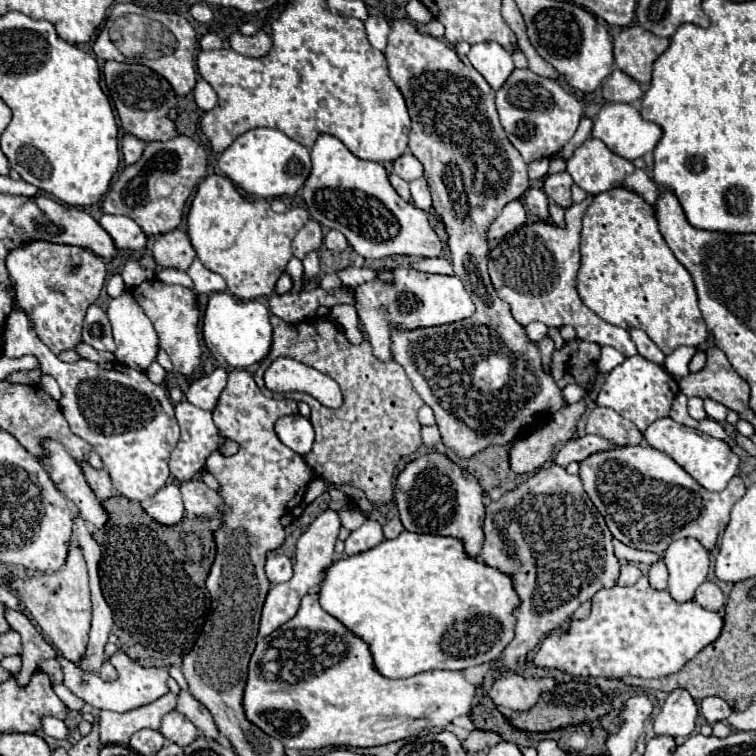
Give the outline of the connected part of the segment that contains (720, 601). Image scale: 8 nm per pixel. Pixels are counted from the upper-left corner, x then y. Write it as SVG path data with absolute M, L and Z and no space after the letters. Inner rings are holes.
M704 581L704 583L696 589L694 601L698 601L704 609L720 611L720 609L724 607L724 593L720 591L718 585L714 585L714 583L710 583L710 581Z

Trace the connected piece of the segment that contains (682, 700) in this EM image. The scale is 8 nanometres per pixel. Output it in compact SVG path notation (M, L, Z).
M676 689L664 701L660 713L654 717L654 733L668 737L688 737L694 731L698 707L690 693Z

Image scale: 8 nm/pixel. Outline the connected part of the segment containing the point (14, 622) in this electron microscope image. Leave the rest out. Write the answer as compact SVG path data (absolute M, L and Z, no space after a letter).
M8 609L6 611L6 619L10 621L12 629L16 629L22 637L22 669L16 675L18 687L26 687L30 683L32 673L36 671L36 665L44 659L56 657L56 651L52 649L52 645L42 637L42 633L28 621L26 615Z

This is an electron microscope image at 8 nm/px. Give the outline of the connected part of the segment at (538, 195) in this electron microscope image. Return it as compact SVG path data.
M536 187L528 189L524 193L524 203L526 203L526 207L532 215L540 217L542 221L550 221L550 213L548 213L548 203L550 201L548 201L548 197L542 189L536 189Z

